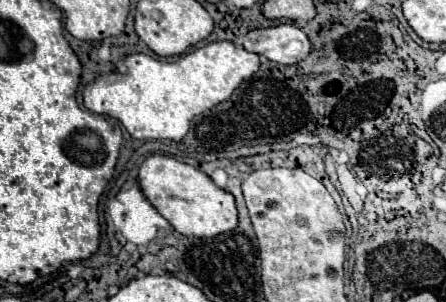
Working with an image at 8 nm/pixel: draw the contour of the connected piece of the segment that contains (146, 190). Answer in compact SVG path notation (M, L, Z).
M149 156L139 168L139 186L149 204L183 236L211 238L237 226L237 208L229 192L215 186L215 182L199 168L183 164L171 156Z

